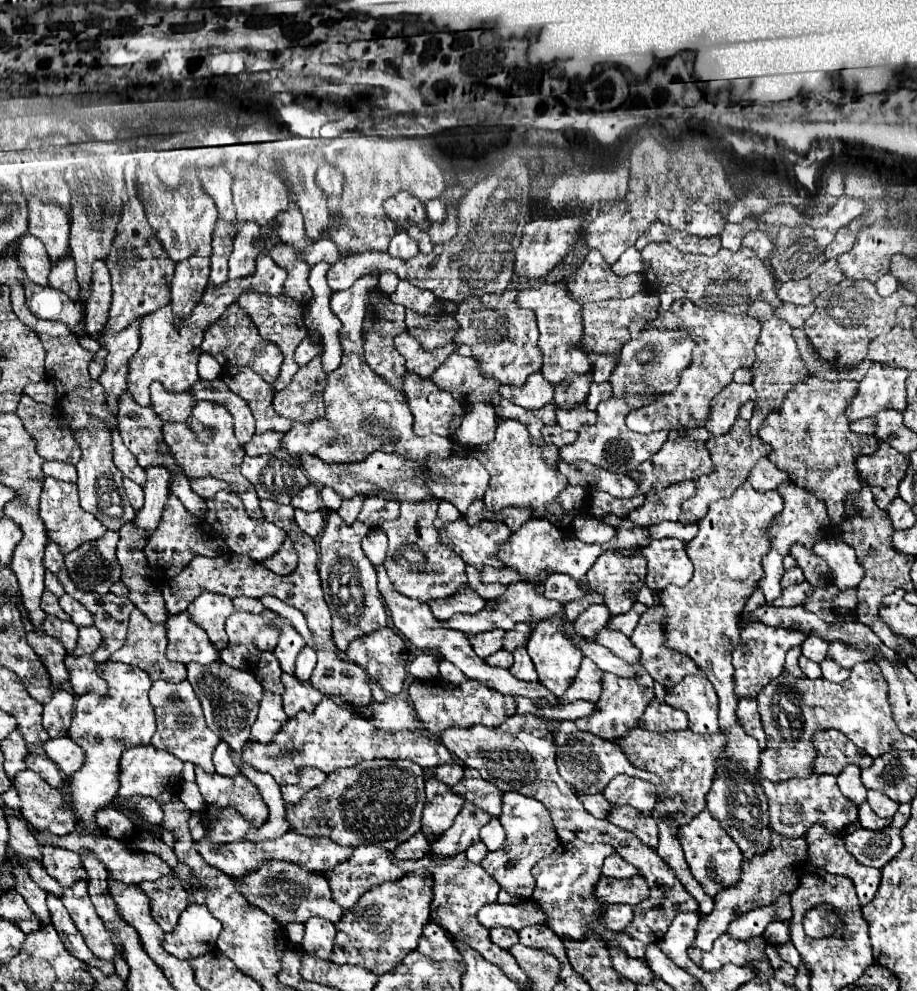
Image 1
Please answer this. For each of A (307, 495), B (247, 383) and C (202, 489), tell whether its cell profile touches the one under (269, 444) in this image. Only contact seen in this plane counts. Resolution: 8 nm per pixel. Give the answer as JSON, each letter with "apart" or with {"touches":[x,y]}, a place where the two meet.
{"A":"apart","B":{"touches":[270,430]},"C":"apart"}

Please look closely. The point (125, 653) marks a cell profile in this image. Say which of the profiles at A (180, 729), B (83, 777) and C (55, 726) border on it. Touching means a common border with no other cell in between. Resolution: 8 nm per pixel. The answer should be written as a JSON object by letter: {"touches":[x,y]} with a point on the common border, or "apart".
{"A":{"touches":[169,681]},"B":{"touches":[133,666]},"C":"apart"}

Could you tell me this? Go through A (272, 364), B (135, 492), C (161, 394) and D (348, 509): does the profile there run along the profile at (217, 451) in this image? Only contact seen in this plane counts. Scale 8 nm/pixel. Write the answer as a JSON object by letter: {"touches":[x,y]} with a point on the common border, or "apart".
{"A":"apart","B":"apart","C":{"touches":[174,421]},"D":"apart"}

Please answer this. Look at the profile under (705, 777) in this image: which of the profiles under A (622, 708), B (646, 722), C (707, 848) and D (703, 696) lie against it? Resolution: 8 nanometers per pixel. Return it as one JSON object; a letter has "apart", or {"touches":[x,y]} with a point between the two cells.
{"A":{"touches":[625,733]},"B":{"touches":[661,732]},"C":{"touches":[693,817]},"D":{"touches":[702,732]}}

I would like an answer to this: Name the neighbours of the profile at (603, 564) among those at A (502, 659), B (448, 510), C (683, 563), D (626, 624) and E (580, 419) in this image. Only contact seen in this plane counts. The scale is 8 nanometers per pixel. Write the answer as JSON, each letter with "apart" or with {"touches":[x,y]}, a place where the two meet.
{"A":"apart","B":"apart","C":{"touches":[646,565]},"D":{"touches":[624,613]},"E":"apart"}

